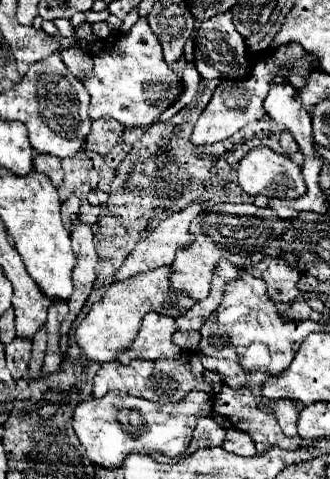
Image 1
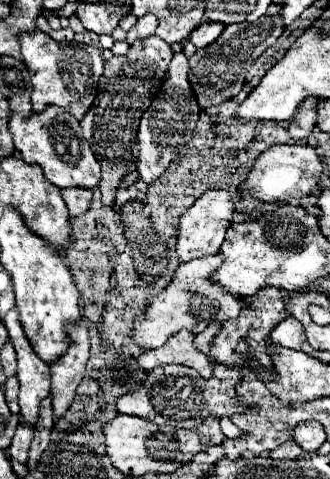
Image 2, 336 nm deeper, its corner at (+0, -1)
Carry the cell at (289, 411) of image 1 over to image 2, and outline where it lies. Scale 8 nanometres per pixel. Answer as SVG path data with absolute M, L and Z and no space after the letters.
M287 440L285 444L281 444L279 448L275 448L275 450L271 452L271 458L275 458L275 460L279 460L279 458L299 458L301 452L303 452L303 450L301 450L293 440Z

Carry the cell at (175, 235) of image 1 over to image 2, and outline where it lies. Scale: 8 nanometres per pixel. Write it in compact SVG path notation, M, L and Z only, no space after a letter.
M207 190L203 196L195 200L191 208L179 218L179 234L177 234L177 256L179 262L185 264L193 258L213 256L219 252L225 232L233 220L233 200L225 190Z

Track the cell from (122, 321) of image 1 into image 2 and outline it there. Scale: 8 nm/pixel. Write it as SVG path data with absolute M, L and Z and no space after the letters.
M205 256L181 264L173 280L167 284L167 288L161 290L157 296L153 296L151 302L147 302L145 312L133 320L129 336L135 340L135 344L139 344L141 348L159 348L161 344L165 344L169 336L173 336L183 328L187 328L193 334L199 334L211 322L225 322L229 318L237 318L241 312L239 298L209 280L209 276L219 266L221 256Z

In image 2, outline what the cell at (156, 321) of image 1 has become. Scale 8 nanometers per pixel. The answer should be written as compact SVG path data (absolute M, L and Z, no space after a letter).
M181 330L169 338L161 348L155 350L145 350L143 354L137 356L137 364L143 370L151 370L163 364L183 364L195 368L203 378L211 376L211 358L205 356L203 352L195 350L193 346L193 334L187 330Z

